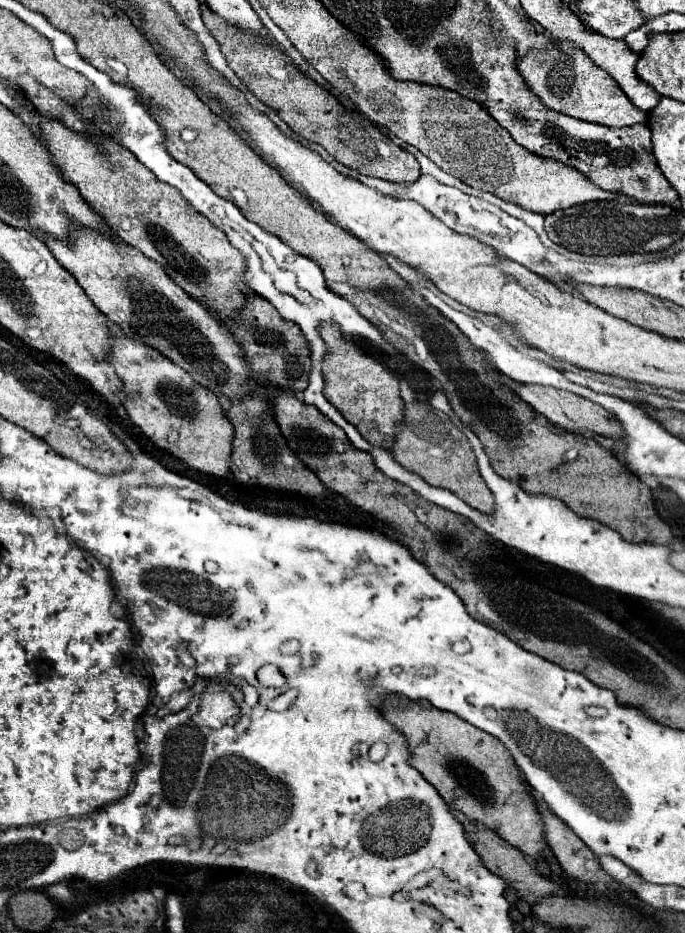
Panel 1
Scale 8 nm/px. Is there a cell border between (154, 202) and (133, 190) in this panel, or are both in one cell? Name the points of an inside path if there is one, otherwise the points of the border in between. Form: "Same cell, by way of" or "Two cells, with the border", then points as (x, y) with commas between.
Same cell, by way of (144, 194)

